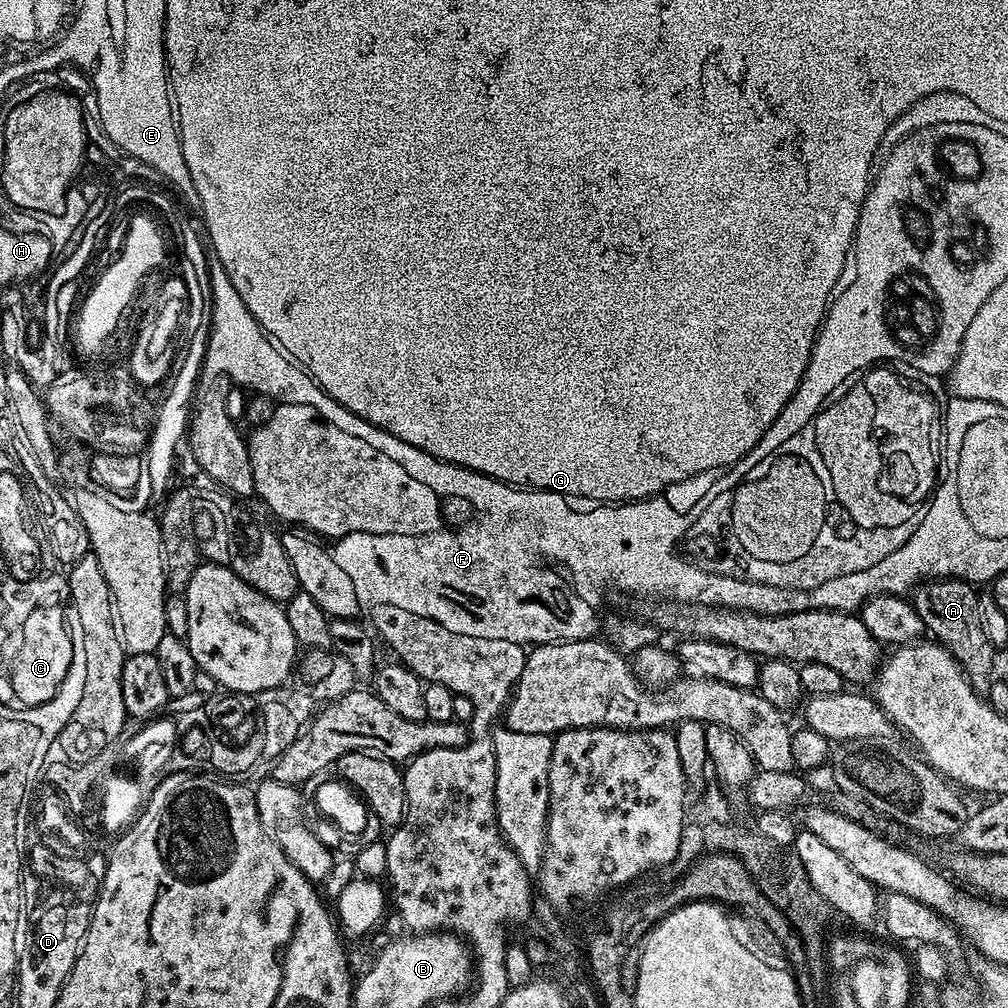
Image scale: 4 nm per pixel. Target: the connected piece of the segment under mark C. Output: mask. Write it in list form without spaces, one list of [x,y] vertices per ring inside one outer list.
[[[30,603],[30,610],[26,612],[26,642],[14,672],[14,686],[18,686],[16,692],[34,692],[36,696],[44,694],[42,700],[50,702],[50,694],[63,689],[68,672],[72,669],[74,656],[74,626],[68,615],[64,614],[64,607],[61,604],[34,606]]]

